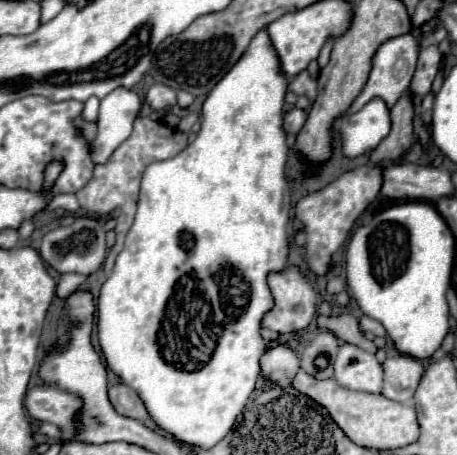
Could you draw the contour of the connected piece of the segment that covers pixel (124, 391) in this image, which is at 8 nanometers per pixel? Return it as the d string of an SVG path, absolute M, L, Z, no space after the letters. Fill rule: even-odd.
M115 384L115 386L111 386L111 388L109 388L109 400L111 400L113 408L115 408L121 416L135 418L135 420L143 422L143 424L145 424L147 428L151 428L151 430L153 430L153 426L157 426L157 424L151 420L145 404L143 404L141 398L137 396L137 392L131 390L129 386L125 386L125 384Z

